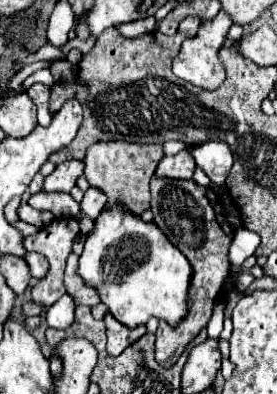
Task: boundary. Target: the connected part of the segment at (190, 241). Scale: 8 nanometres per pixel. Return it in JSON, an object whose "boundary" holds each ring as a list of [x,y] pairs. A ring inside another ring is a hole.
{"boundary":[[[152,177],[150,181],[150,191],[152,191],[152,213],[154,213],[154,223],[162,229],[162,233],[172,241],[174,247],[178,247],[186,259],[190,261],[194,275],[192,275],[192,285],[190,285],[190,309],[186,319],[170,329],[164,321],[160,323],[156,331],[156,343],[154,343],[154,359],[162,367],[172,367],[178,357],[184,353],[186,345],[206,327],[208,319],[212,317],[212,305],[216,295],[222,293],[222,287],[226,283],[226,251],[230,245],[230,237],[234,235],[232,227],[224,219],[224,211],[220,203],[210,203],[210,191],[206,187],[200,187],[194,183],[194,179],[188,181],[166,181]]]}

